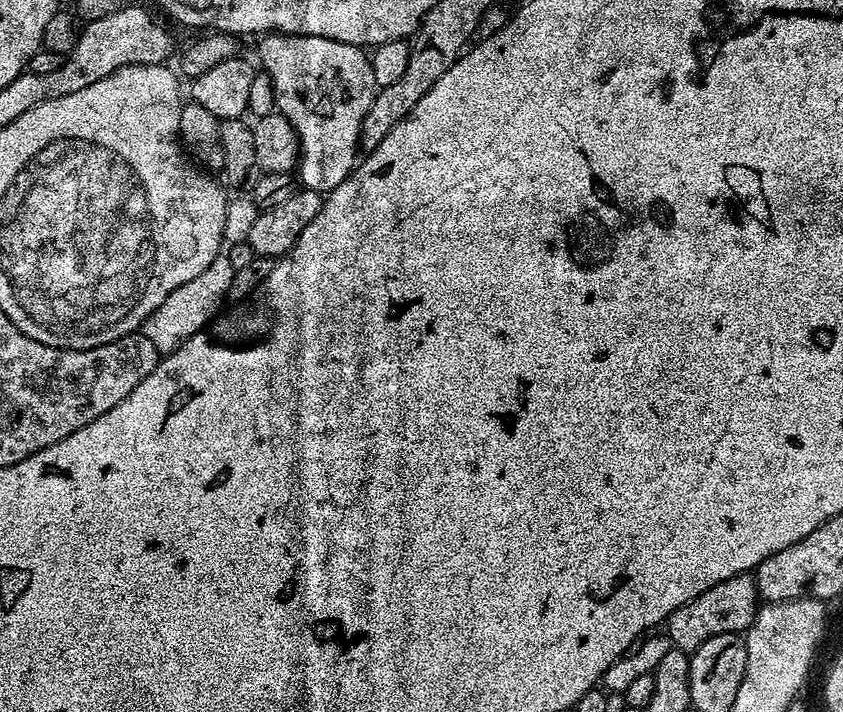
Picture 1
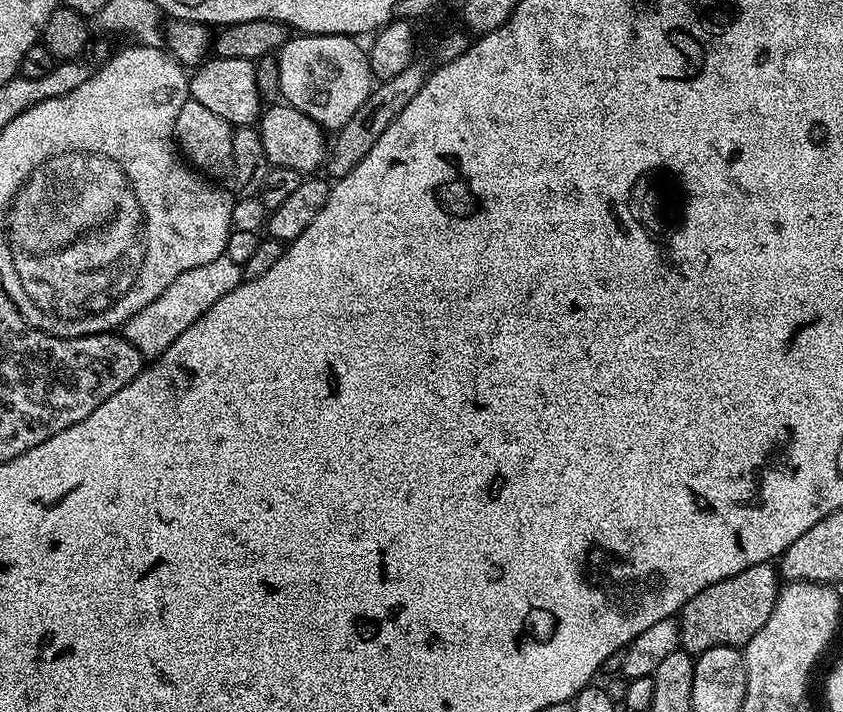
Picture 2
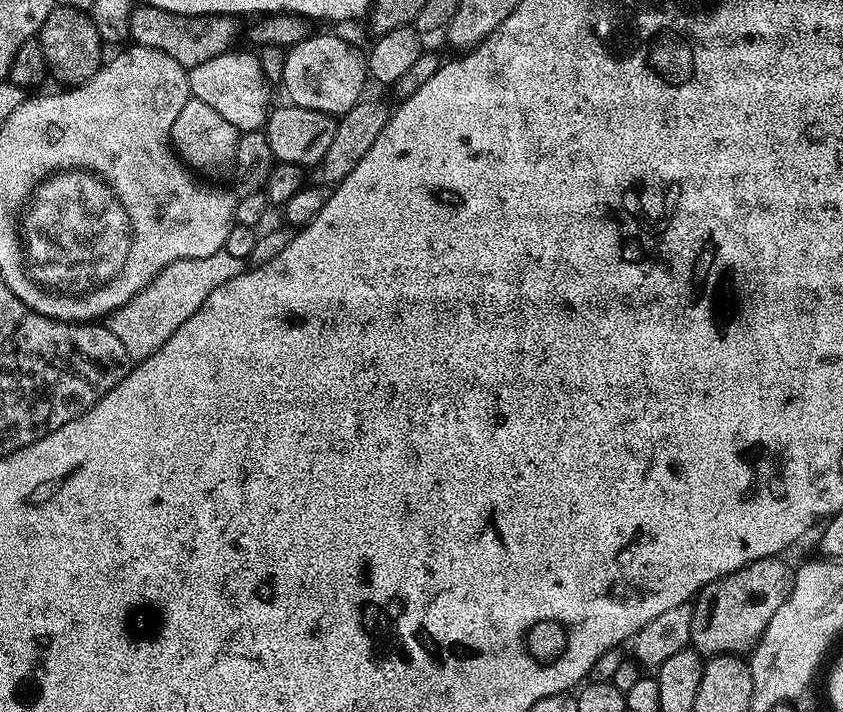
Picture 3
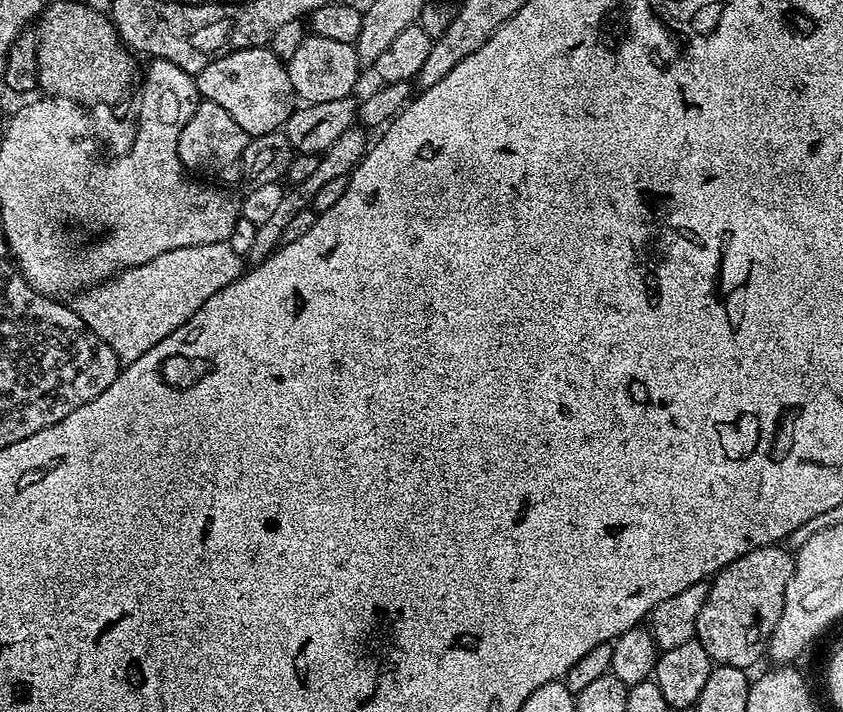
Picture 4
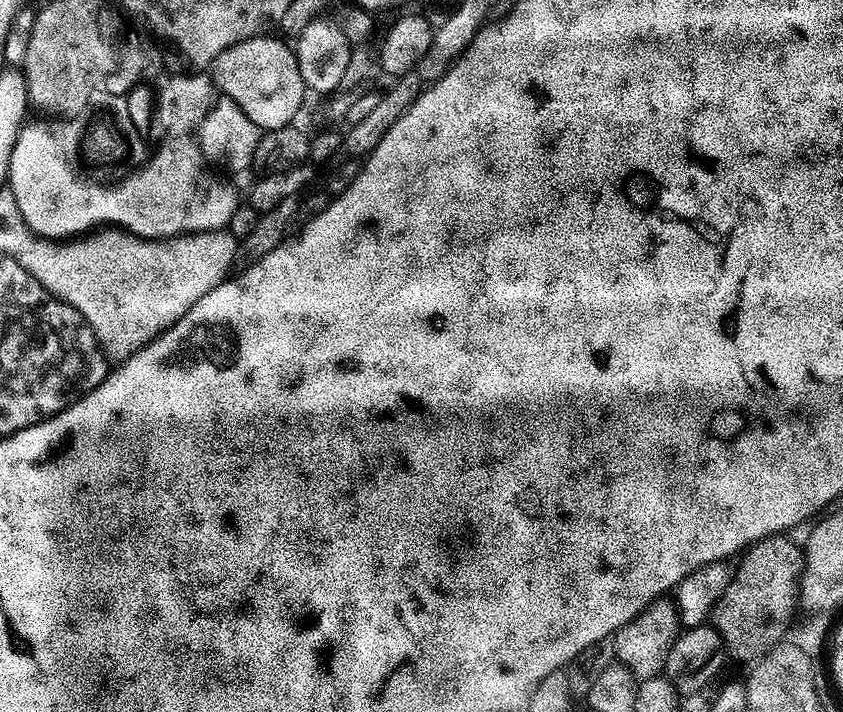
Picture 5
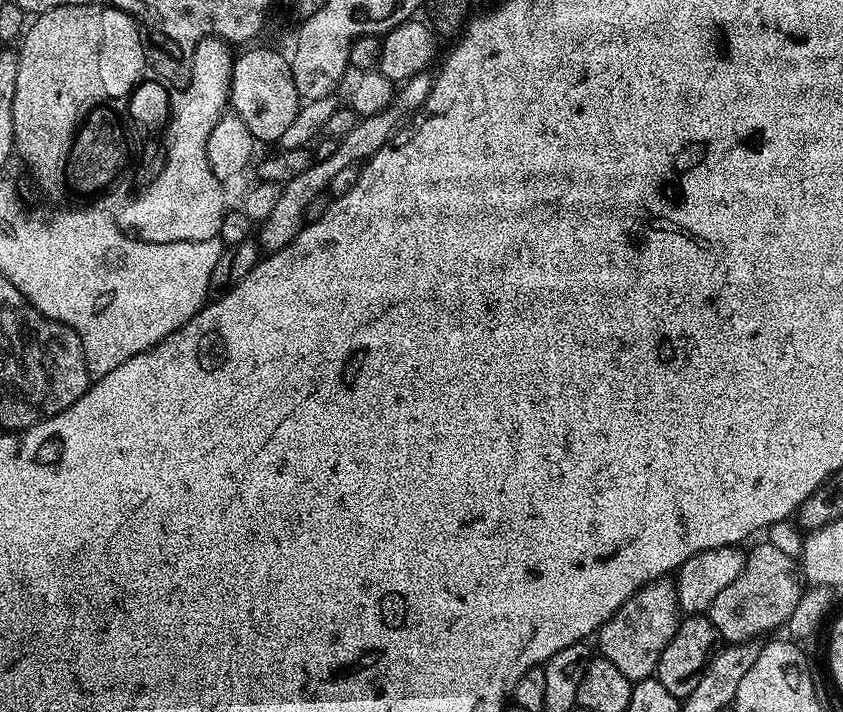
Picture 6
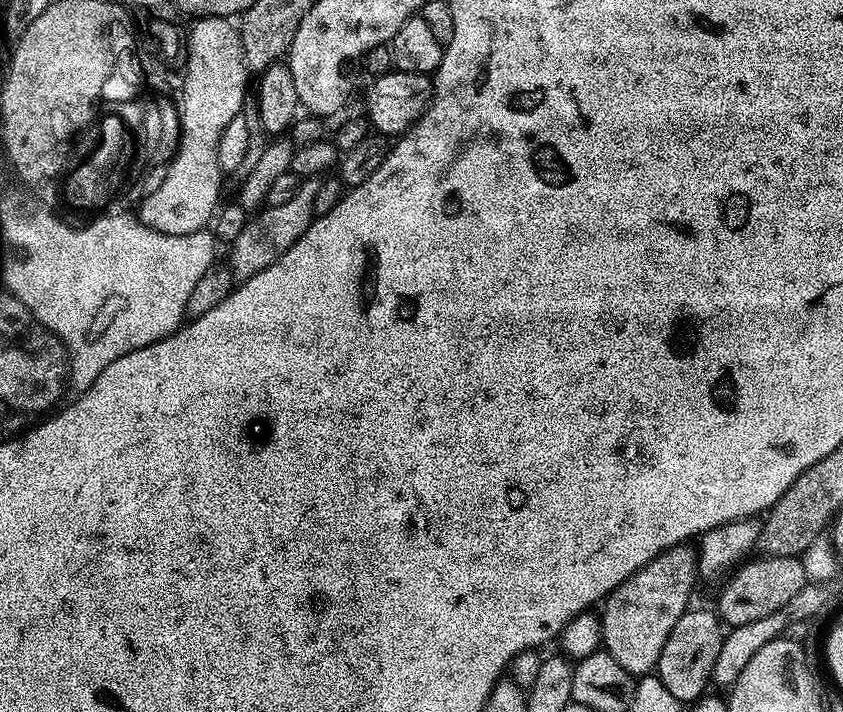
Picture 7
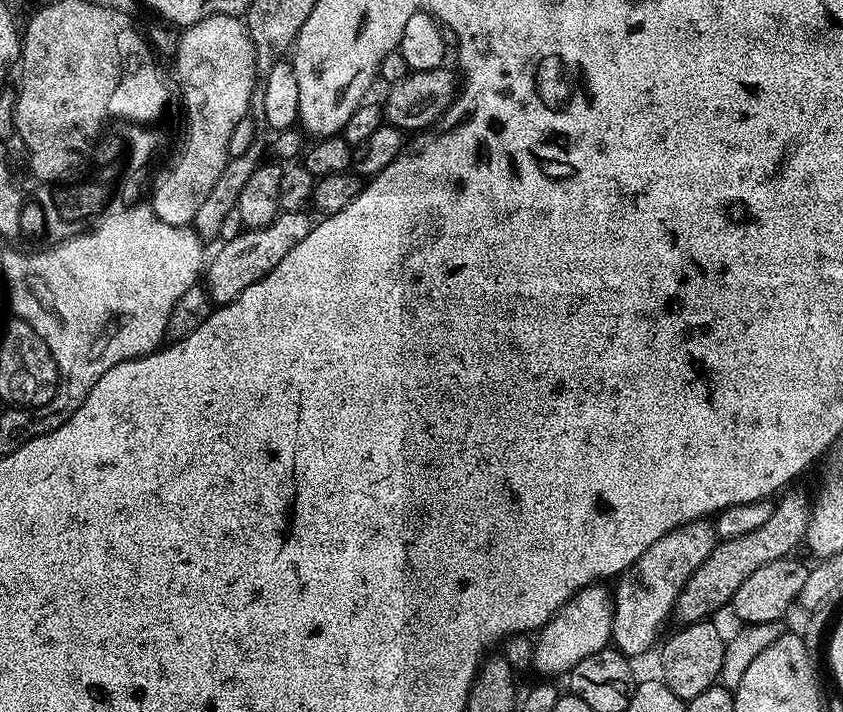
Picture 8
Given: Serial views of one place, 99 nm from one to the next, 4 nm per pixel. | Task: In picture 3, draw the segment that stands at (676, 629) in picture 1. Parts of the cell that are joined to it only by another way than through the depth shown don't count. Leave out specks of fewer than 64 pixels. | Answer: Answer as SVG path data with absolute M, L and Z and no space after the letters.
M767 556L707 584L692 604L691 647L705 658L751 653L792 588L793 569L782 561Z

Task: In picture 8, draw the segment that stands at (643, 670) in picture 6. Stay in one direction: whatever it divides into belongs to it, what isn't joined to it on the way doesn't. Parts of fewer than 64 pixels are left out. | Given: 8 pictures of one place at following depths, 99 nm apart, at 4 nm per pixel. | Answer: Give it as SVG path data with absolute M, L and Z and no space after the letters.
M707 519L691 520L658 538L658 542L654 542L654 546L650 546L650 550L646 550L646 554L642 554L642 558L634 561L615 581L611 643L623 656L635 658L657 647L660 631L668 615L676 612L676 604L684 593L686 582L690 582L690 574L706 562L717 543L715 527Z

